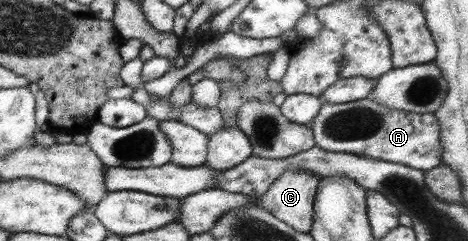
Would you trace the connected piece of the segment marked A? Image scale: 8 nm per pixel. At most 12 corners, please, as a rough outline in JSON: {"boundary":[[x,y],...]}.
{"boundary":[[369,97],[321,101],[323,151],[423,172],[440,165],[434,113]]}

